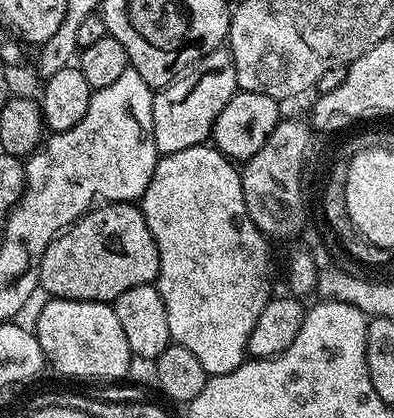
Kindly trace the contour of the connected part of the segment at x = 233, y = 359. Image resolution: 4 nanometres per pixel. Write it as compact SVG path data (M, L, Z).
M210 143L159 156L158 166L140 198L140 208L160 255L156 284L164 299L164 311L168 311L171 342L188 347L208 375L236 371L247 360L248 335L252 335L260 311L275 292L271 242L248 215L239 166Z

